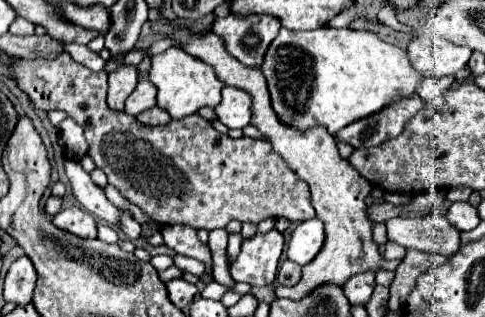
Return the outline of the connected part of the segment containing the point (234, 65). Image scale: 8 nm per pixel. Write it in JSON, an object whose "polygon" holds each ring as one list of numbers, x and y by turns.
{"polygon":[[159,18,157,22,151,22,151,30,155,34,163,34,171,40,177,42,179,48,185,52,201,58,207,64,213,64,215,74,219,80,227,86,235,86,239,90,245,90,253,98,253,116,251,124,271,142,273,150,283,156,283,160,301,176,311,186,311,202,317,212,317,218,325,224,325,244,319,250,319,254,303,266,303,276,301,282,293,288,287,286,275,286,275,296,281,298,291,298,291,300,301,300,301,296,309,294,315,286,323,282,335,282,335,284,345,284,351,276,359,272,379,272,379,270,395,271,399,266,399,260,387,260,379,244,373,240,373,220,367,214,367,204,365,196,371,190,369,180,365,180,337,150,335,138,325,130,325,126,311,126,307,130,293,128,289,124,283,124,273,110,271,96,267,90,267,80,261,72,259,66,245,66,237,58,229,56,225,42,221,36,215,32,195,32,189,26,175,26,167,18]]}

